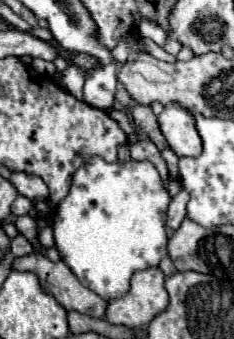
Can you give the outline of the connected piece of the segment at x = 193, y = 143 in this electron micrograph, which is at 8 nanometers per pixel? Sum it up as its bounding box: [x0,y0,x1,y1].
[159,104,201,158]

